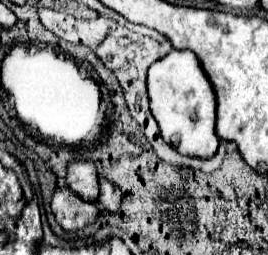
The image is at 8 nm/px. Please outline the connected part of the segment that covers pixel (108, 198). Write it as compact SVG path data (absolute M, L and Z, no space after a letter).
M99 179L99 197L97 203L107 209L107 211L117 211L121 205L123 193L119 191L119 187L115 187L113 183L109 183L107 179Z

